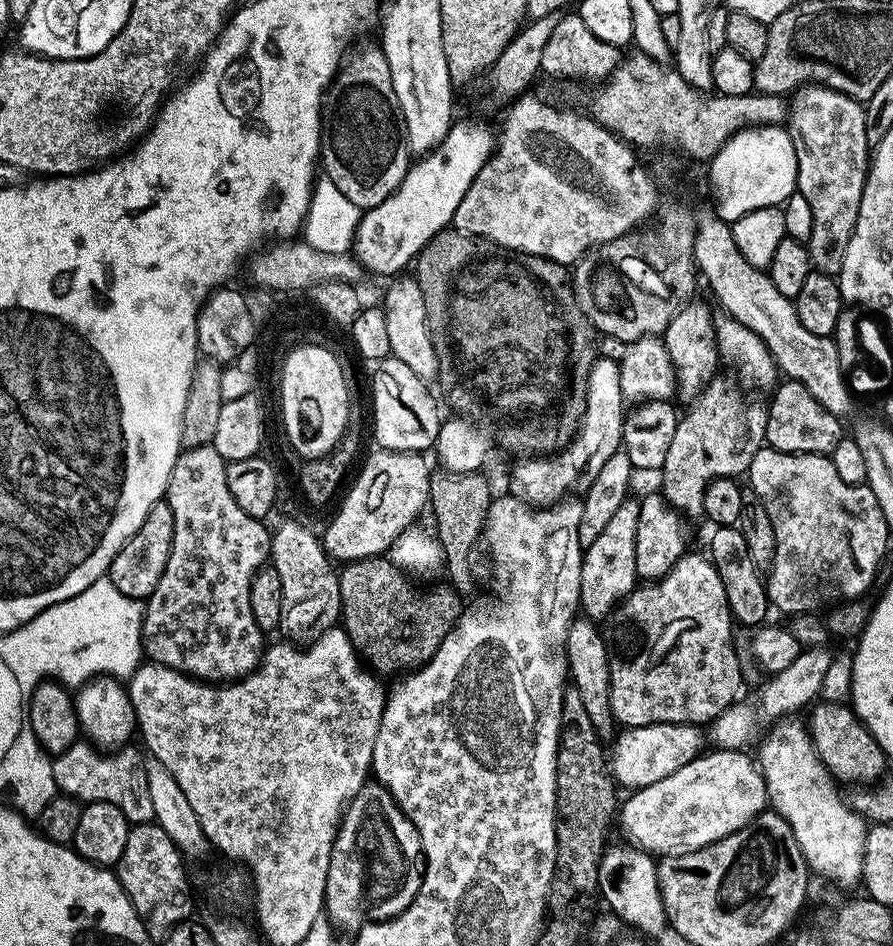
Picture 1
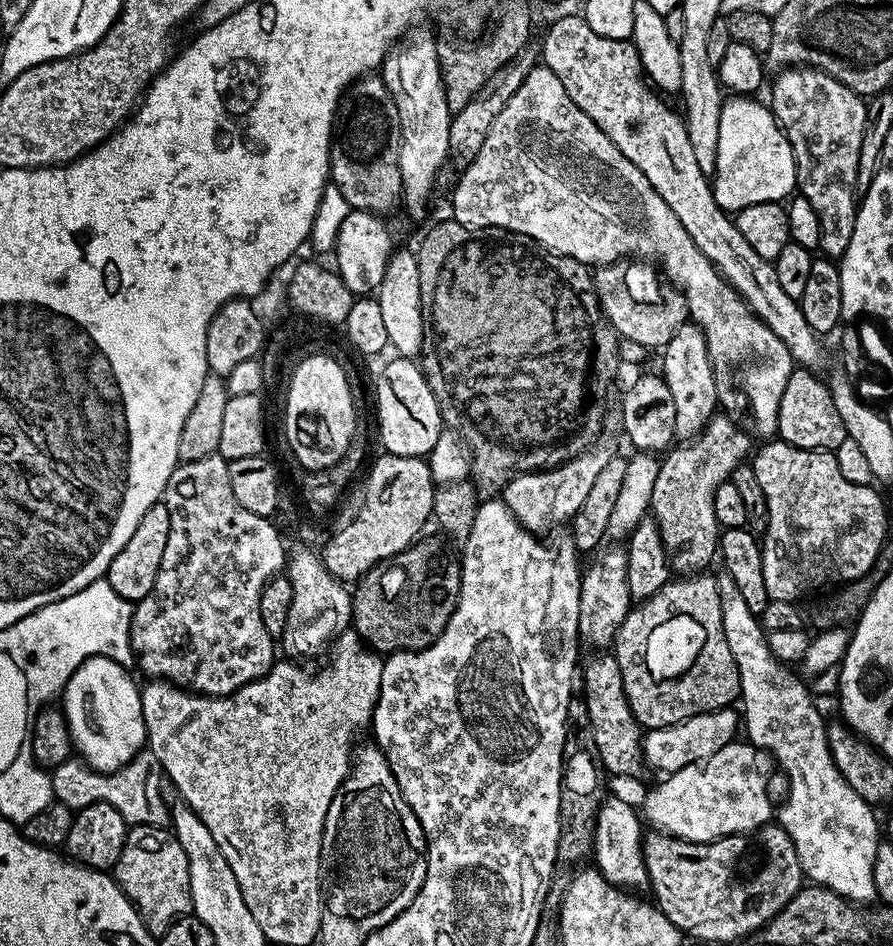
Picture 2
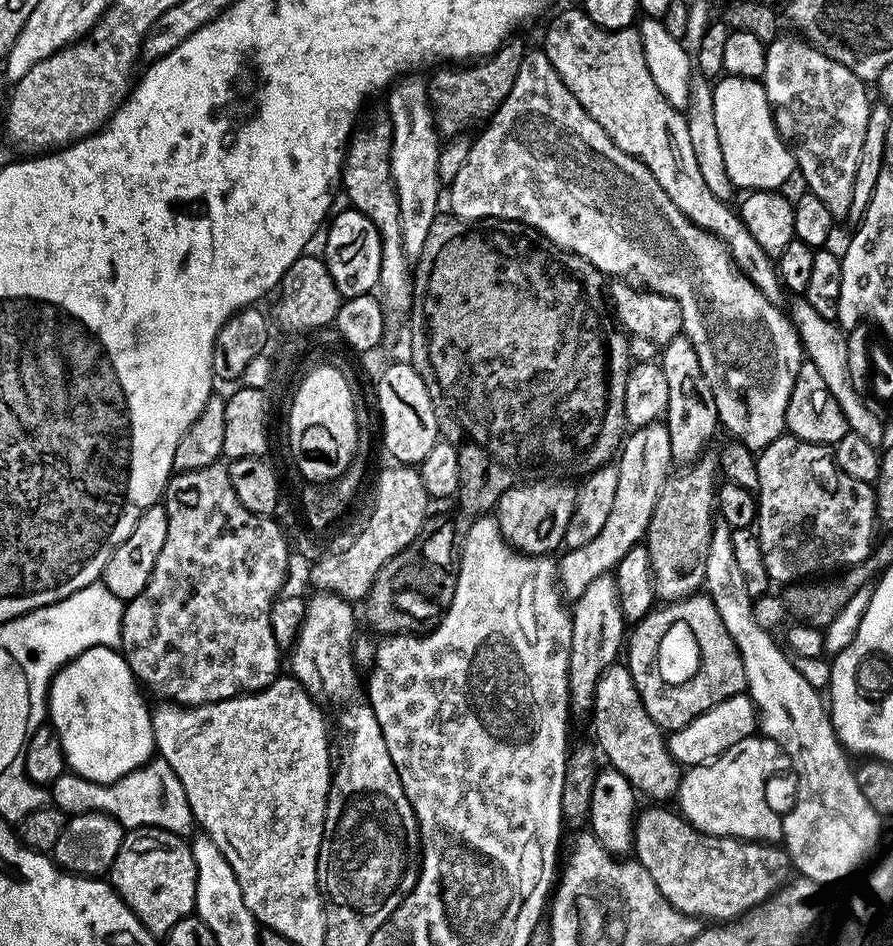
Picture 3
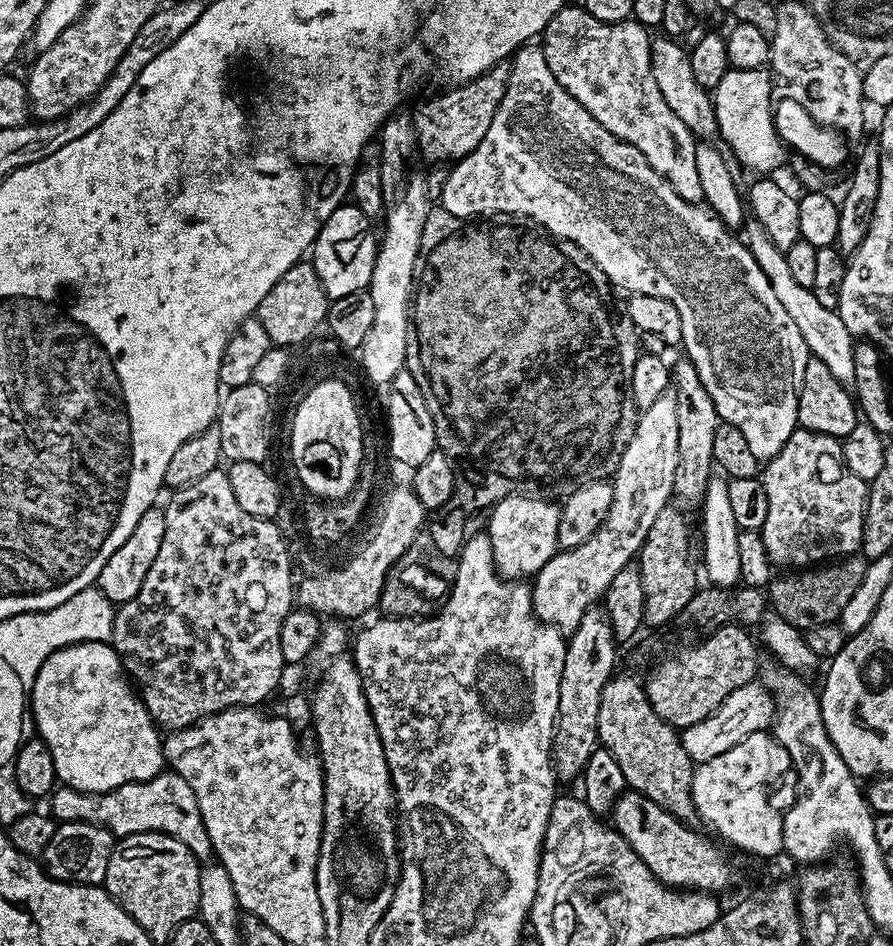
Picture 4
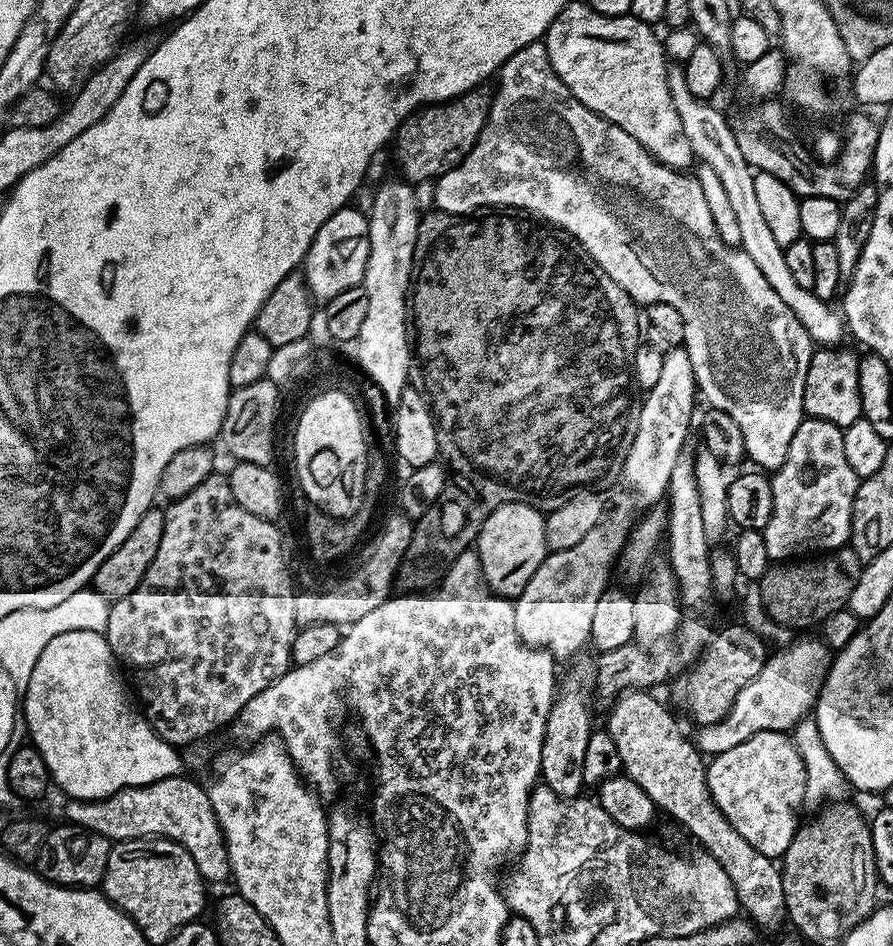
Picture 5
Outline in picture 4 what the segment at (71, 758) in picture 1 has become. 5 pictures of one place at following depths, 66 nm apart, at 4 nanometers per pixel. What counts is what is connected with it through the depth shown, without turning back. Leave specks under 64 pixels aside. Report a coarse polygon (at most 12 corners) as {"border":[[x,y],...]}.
{"border":[[171,770],[109,792],[60,786],[50,815],[116,838],[165,832],[201,862],[212,843]]}

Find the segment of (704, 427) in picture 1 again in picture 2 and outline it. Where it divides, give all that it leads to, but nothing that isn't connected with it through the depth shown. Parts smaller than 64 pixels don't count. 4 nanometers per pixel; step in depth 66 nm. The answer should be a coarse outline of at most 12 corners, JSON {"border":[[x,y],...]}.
{"border":[[717,414],[660,460],[650,515],[673,573],[717,559],[714,490],[753,437]]}

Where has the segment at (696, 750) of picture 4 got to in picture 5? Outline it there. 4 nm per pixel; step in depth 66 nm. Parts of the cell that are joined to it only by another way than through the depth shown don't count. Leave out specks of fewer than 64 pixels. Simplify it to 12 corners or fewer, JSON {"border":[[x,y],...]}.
{"border":[[820,640],[773,651],[726,718],[694,736],[711,758],[791,733],[834,659]]}

